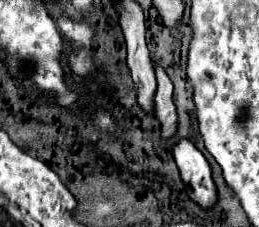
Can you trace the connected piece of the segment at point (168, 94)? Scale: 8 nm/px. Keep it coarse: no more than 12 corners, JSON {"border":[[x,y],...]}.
{"border":[[155,66],[155,116],[161,140],[177,130],[173,84],[161,66]]}

